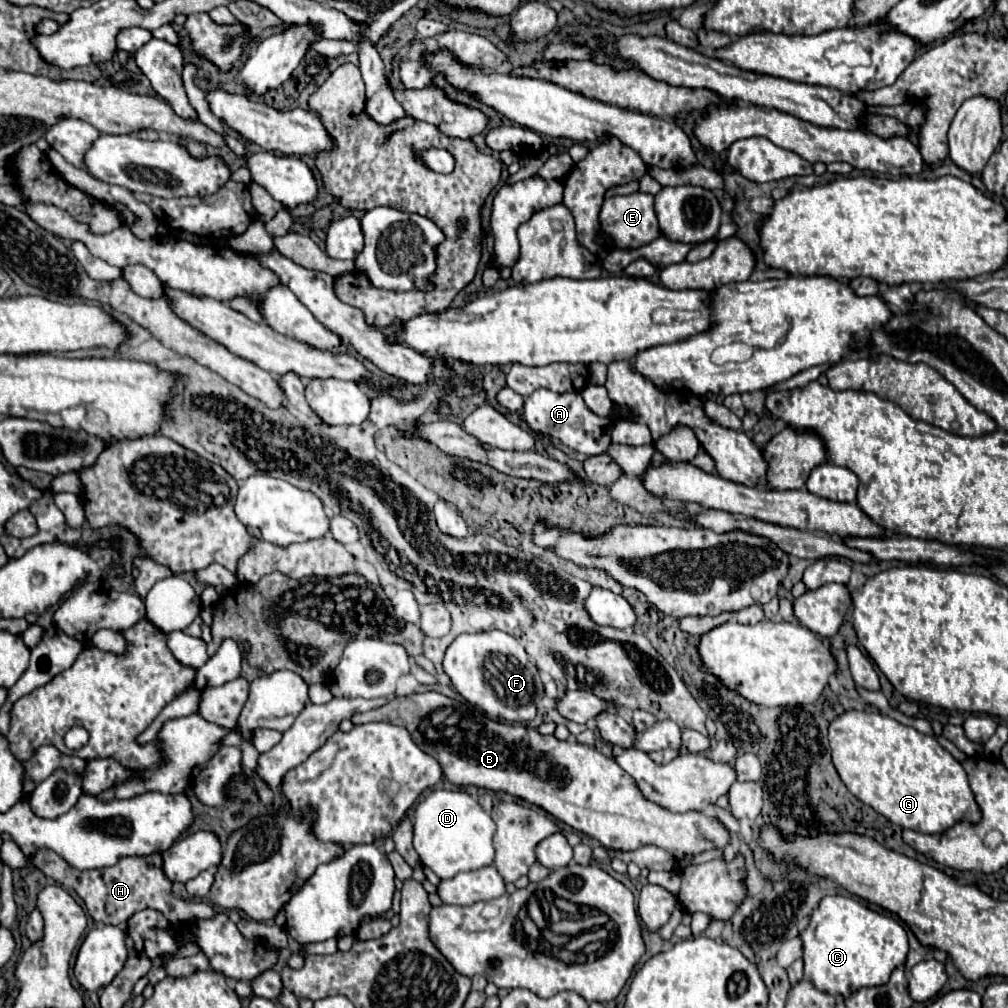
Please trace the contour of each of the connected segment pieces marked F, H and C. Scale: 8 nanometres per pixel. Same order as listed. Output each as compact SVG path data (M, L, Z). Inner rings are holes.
M501 630L457 636L445 652L443 670L451 678L455 690L467 702L481 708L489 718L529 722L537 712L535 700L543 696L539 672L529 660L525 648L521 648L513 636Z
M41 848L35 852L31 862L49 878L75 890L77 896L85 902L89 916L101 924L125 926L127 920L135 912L141 912L145 908L153 908L161 912L173 926L181 926L189 920L211 920L213 916L217 916L217 910L211 904L191 902L191 906L187 906L185 900L177 900L177 897L172 895L173 883L165 878L161 870L159 854L149 854L149 856L139 856L139 858L121 858L115 866L101 868L101 870L77 870L69 866L61 856L57 856L53 850ZM187 908L189 908L189 914L187 914Z
M825 896L811 914L811 924L801 932L805 978L827 994L849 996L865 986L889 982L891 972L905 964L909 942L903 926L891 916L879 914L851 896Z

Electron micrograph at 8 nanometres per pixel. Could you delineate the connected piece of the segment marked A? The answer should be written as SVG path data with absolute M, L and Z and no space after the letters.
M547 388L535 390L525 400L523 410L519 412L519 418L527 424L527 428L531 428L533 432L551 436L551 438L563 442L565 446L569 446L569 448L585 454L585 456L597 456L597 454L603 454L607 450L607 446L611 444L611 426L613 426L615 416L621 418L627 414L615 406L611 418L599 418L597 414L593 414L587 408L581 394L577 394L577 392L557 394L557 392L551 392Z

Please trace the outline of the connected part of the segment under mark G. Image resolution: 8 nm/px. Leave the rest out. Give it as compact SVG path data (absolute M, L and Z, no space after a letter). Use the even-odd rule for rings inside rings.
M847 710L829 724L829 744L833 764L849 792L893 824L939 834L963 818L979 820L963 766L933 736L885 714Z

